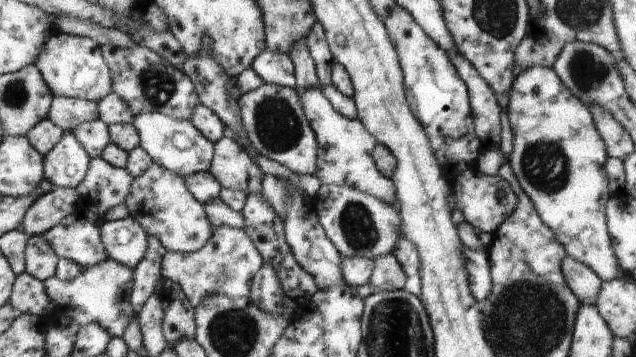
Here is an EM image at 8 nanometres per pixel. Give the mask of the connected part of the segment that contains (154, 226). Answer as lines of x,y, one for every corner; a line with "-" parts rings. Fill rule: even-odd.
153,163
144,175
132,182
130,194
124,204
128,206
129,216
138,220
138,224
142,224
142,228
146,233
150,232
150,236
158,236
167,252
189,254
201,251
213,238
215,228
206,216
205,205
190,192
184,177
161,165

